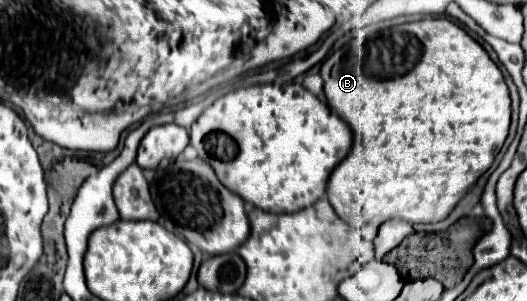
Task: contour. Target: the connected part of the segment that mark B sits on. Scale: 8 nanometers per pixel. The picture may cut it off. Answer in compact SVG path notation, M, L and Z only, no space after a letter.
M427 18L421 22L393 26L393 28L381 30L381 32L375 32L375 34L367 34L367 30L361 30L361 32L357 32L357 36L359 36L359 40L353 40L349 46L343 46L341 50L333 52L321 64L321 78L325 82L323 90L325 90L327 104L335 110L335 114L339 118L343 118L353 128L355 136L359 136L359 140L361 140L361 144L353 144L351 154L333 170L329 184L327 184L327 198L341 220L345 220L351 228L359 230L365 240L373 240L379 224L389 218L401 218L411 224L439 222L455 208L455 204L465 196L467 188L471 184L475 184L483 172L487 172L487 168L493 164L497 152L501 150L501 146L507 138L507 132L509 132L509 122L511 122L511 98L509 98L509 90L507 90L501 70L489 58L485 48L481 44L477 44L463 28L459 28L457 24L453 24L447 18Z

